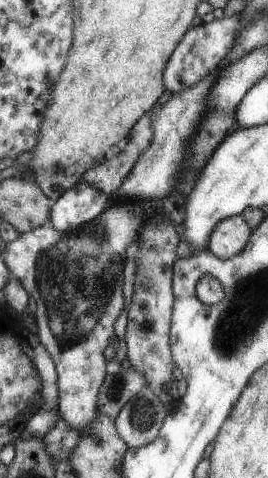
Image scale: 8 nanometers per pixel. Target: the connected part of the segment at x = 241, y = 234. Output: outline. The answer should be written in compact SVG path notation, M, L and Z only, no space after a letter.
M232 215L216 224L210 234L207 249L224 260L239 253L248 244L251 228L240 215Z

